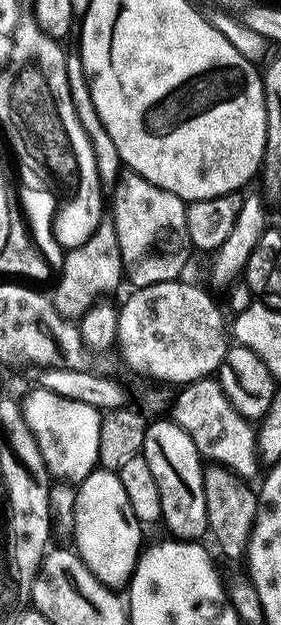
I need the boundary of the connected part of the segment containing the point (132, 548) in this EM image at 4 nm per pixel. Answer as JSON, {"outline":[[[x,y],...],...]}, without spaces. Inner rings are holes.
{"outline":[[[98,467],[79,482],[76,491],[75,523],[71,534],[75,551],[103,584],[110,587],[128,586],[143,545],[143,525],[135,511],[131,511],[131,502],[127,499],[127,491],[123,491],[120,476],[112,469]]]}

